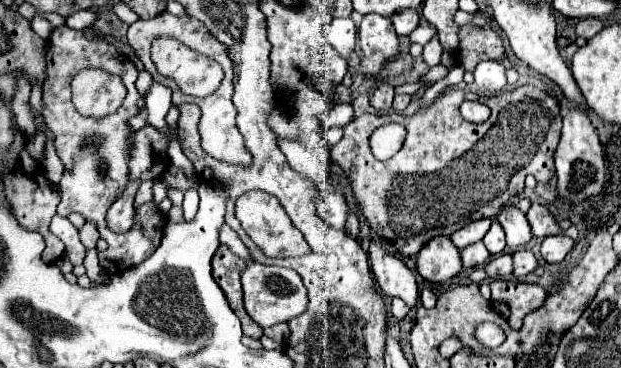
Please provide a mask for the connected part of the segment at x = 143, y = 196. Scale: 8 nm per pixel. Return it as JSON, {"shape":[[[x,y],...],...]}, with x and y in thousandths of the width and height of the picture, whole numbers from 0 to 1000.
{"shape":[[[237,489],[237,495],[227,500],[227,511],[224,511],[221,533],[217,533],[217,560],[227,560],[227,554],[243,549],[243,543],[246,543],[246,495]]]}

